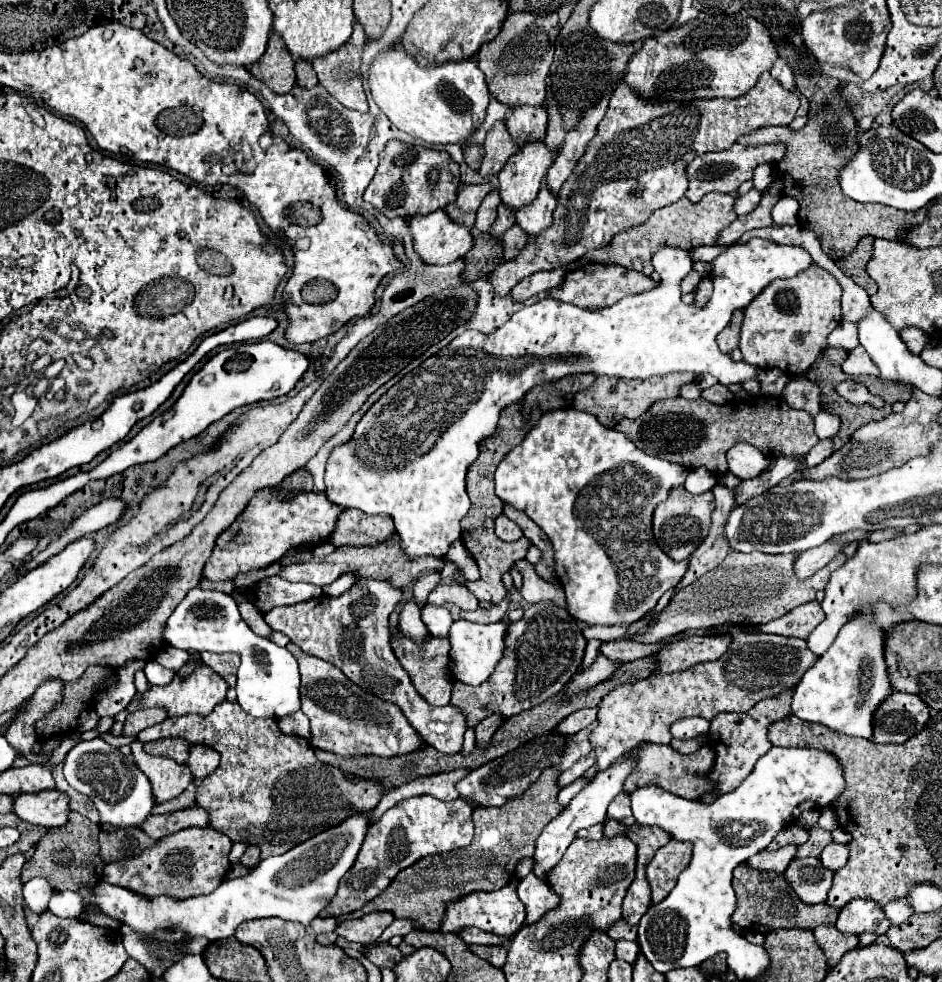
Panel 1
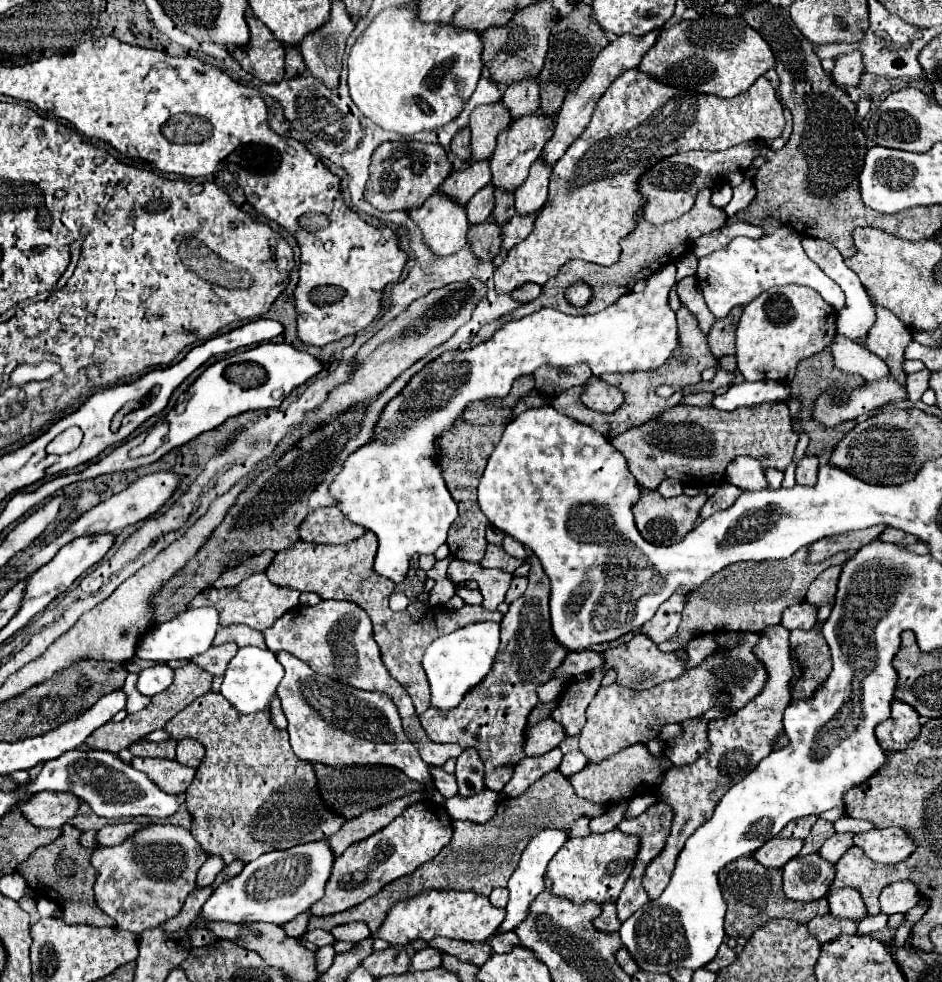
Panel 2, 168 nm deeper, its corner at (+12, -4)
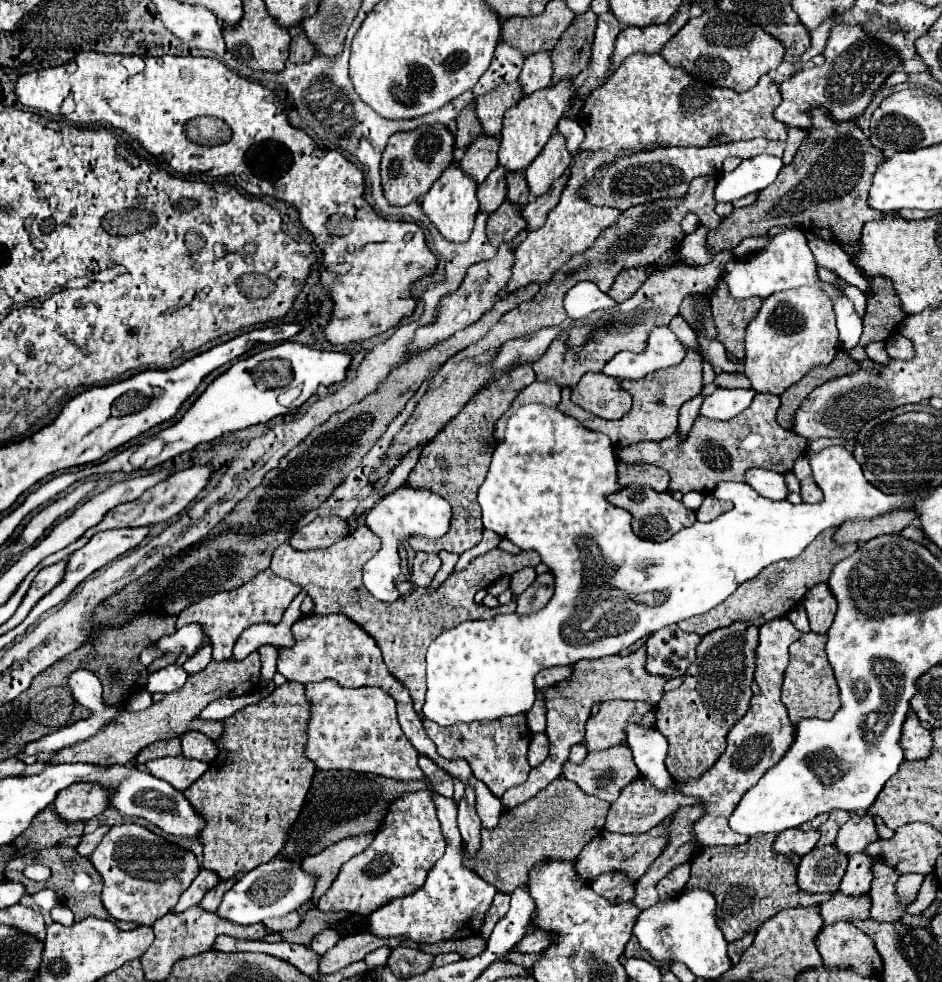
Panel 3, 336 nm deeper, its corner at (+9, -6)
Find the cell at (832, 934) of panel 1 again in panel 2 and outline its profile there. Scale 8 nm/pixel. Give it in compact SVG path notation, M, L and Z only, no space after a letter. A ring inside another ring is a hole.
M825 914L825 916L817 916L817 918L809 920L807 928L821 944L825 944L825 942L837 938L843 932L843 928L845 928L845 934L855 934L857 924L859 924L857 920L845 920L845 918L833 916L833 914Z

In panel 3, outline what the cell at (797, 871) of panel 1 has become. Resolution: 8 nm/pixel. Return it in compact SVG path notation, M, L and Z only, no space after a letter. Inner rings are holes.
M820 846L810 850L806 856L802 856L802 862L798 866L798 886L808 892L808 894L818 894L818 892L836 892L842 876L846 872L848 856L838 852L836 846Z

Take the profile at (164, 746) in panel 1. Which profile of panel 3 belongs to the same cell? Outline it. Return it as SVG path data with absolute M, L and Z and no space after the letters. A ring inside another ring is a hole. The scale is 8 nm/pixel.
M172 738L172 740L160 740L156 744L150 744L148 748L142 748L136 756L138 764L144 764L146 760L156 760L156 758L164 758L164 756L180 756L182 748L180 748L180 740Z

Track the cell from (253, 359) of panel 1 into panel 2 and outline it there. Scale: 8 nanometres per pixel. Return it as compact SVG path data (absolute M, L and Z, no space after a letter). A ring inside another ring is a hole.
M267 342L267 344L259 344L255 348L249 348L249 350L243 350L243 352L237 352L237 356L231 356L231 358L225 358L225 360L219 360L215 364L211 364L191 386L189 390L179 398L177 406L171 410L171 416L169 416L169 432L167 436L163 438L163 446L160 446L159 450L151 456L145 456L145 458L131 459L128 456L128 452L125 448L131 448L135 444L143 442L145 433L142 433L133 440L129 440L115 448L111 454L107 454L105 458L93 462L91 466L87 466L83 472L77 472L77 474L65 474L65 476L57 476L49 482L45 482L41 488L37 488L35 492L21 492L21 510L29 512L31 508L35 508L37 504L41 504L45 498L53 496L57 490L61 490L63 486L71 484L71 482L77 482L77 480L85 480L85 478L97 478L101 474L111 474L111 472L120 472L125 470L135 470L140 466L147 466L151 462L157 462L163 454L167 454L169 450L177 448L177 446L183 446L187 444L189 440L193 440L195 436L203 434L203 432L209 432L221 424L227 422L227 418L233 418L233 416L239 416L243 412L249 412L249 410L265 410L265 408L271 408L271 406L277 406L277 400L273 400L271 392L281 388L285 390L285 394L289 394L293 388L305 384L309 378L317 376L319 372L323 370L323 362L307 352L301 352L289 344L273 344L273 342Z

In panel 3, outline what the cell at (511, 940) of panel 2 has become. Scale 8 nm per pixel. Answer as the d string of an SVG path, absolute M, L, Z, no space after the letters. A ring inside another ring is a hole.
M534 930L534 932L528 932L528 934L520 940L520 944L516 944L516 948L514 948L512 952L522 952L522 954L536 952L536 954L540 954L540 952L542 952L544 948L548 948L552 942L554 942L554 936L552 936L552 934L548 936L548 932L538 932L538 930Z

